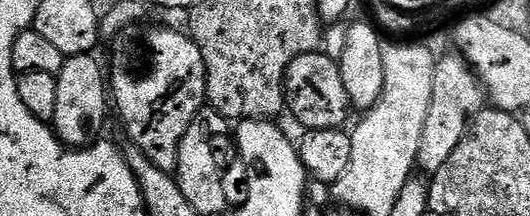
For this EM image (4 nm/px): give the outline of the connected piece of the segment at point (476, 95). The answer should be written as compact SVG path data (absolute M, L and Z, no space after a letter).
M439 57L436 61L436 76L432 76L432 104L428 104L428 120L424 120L424 136L420 136L417 164L417 169L426 176L433 176L439 168L448 164L448 156L456 152L474 117L488 102L482 81L471 70L470 63L461 57L453 57Z

